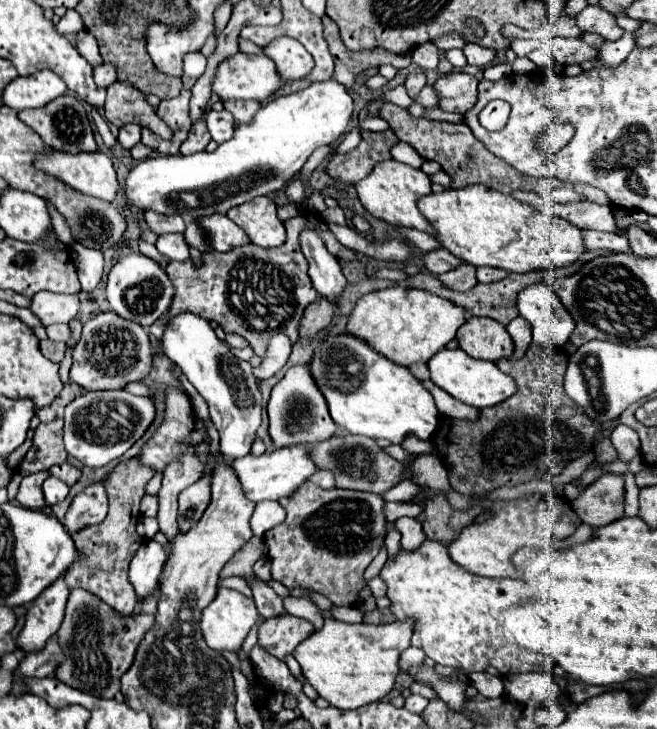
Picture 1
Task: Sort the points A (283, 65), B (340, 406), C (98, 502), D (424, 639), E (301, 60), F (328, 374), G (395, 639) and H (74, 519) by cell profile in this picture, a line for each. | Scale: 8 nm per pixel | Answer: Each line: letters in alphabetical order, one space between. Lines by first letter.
A E
B F
C H
D
G

